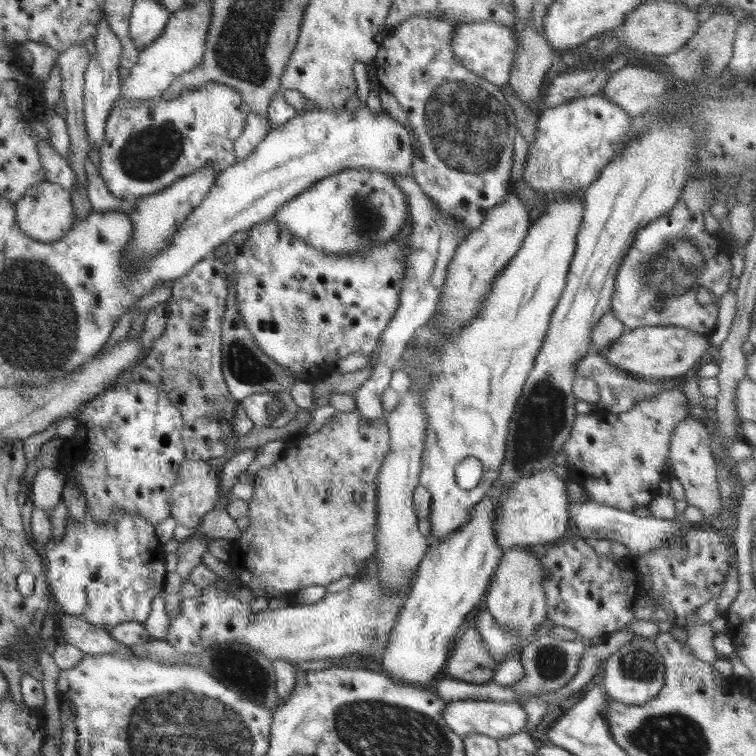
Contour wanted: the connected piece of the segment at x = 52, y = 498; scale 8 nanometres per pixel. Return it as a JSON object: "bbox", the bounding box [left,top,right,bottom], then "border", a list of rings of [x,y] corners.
{"bbox":[32,468,65,510],"border":[[[61,468],[40,469],[32,482],[32,502],[34,510],[52,509],[61,502],[62,489],[65,484],[65,476]]]}

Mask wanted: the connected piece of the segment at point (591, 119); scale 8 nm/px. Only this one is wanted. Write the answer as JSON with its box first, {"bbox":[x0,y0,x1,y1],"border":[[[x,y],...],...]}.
{"bbox":[521,93,631,197],"border":[[[601,93],[578,96],[576,100],[547,108],[539,115],[537,133],[528,152],[521,172],[521,179],[532,189],[545,197],[571,194],[590,186],[601,170],[613,160],[619,150],[619,142],[629,129],[631,116]]]}

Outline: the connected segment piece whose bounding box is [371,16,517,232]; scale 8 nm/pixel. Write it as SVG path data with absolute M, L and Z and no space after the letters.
M413 16L389 28L371 65L377 74L379 87L390 92L406 112L408 126L420 146L420 154L413 152L410 176L423 188L439 212L459 219L472 232L484 222L486 213L509 195L517 124L500 88L456 60L451 40L457 26L458 22L447 20L447 16Z

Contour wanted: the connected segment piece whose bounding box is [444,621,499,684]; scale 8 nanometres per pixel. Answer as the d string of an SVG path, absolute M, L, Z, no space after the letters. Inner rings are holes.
M468 621L463 635L447 658L446 674L470 683L488 683L498 661L490 658L488 649L483 643L473 621ZM471 623L472 625L469 625Z

